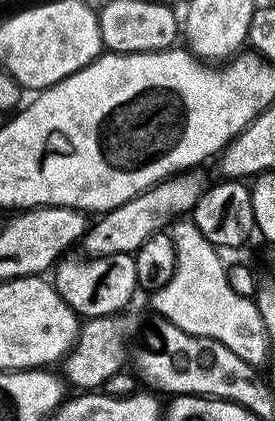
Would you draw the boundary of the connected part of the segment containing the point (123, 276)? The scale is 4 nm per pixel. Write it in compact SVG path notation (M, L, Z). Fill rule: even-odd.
M113 254L92 258L89 256L66 256L53 267L52 285L60 297L69 304L80 318L102 318L117 315L138 290L136 266L133 255Z

